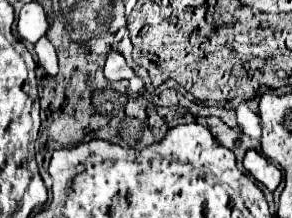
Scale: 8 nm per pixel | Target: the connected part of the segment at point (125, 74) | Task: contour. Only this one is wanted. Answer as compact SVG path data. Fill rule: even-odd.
M109 52L107 60L105 60L105 78L107 80L123 80L123 78L131 78L133 76L133 68L127 64L127 60L123 58L123 54L119 52Z

